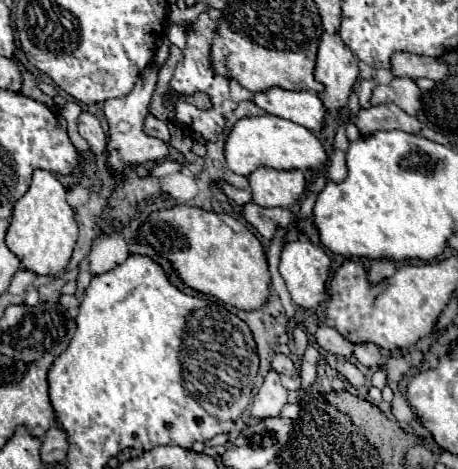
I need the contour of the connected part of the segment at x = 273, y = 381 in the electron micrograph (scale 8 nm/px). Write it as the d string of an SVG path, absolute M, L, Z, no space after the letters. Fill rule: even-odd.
M268 370L262 388L254 396L250 416L252 418L268 418L278 416L278 412L286 406L288 390L280 384L280 374L276 370Z

